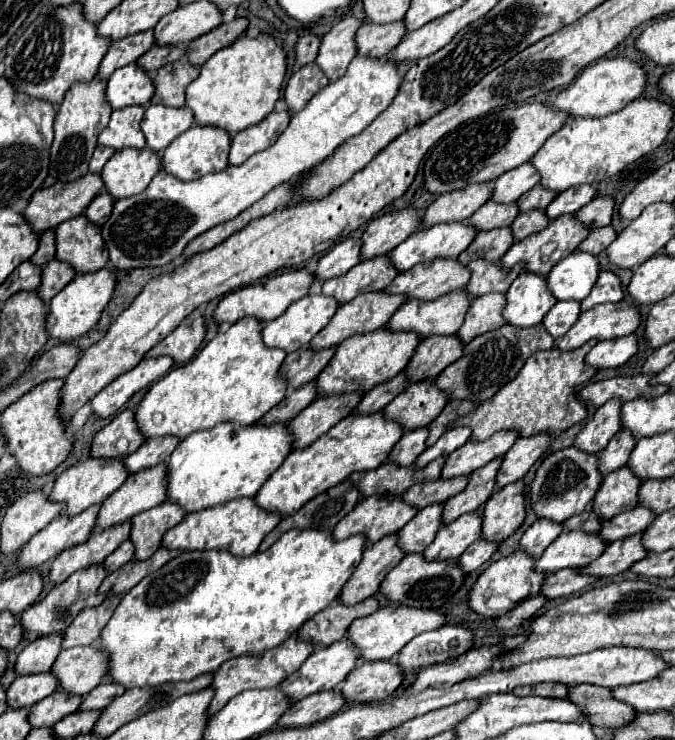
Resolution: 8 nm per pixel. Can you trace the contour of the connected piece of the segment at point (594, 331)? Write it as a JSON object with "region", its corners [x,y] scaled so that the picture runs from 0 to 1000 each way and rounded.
{"region":[[[936,408],[889,411],[859,424],[856,435],[827,459],[827,470],[850,473],[871,459],[904,459],[936,451],[948,441],[948,419]]]}

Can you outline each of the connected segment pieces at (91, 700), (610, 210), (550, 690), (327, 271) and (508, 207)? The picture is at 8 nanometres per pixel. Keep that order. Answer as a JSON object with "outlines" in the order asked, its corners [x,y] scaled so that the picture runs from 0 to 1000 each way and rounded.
{"outlines":[[[[154,919],[130,941],[124,941],[124,951],[119,954],[119,959],[154,959],[172,941],[184,938],[184,932],[187,932],[184,927],[166,919]]],[[[880,268],[871,278],[865,278],[853,292],[859,295],[859,300],[865,300],[868,305],[880,308],[880,305],[898,305],[907,300],[907,289],[910,289],[910,268]]],[[[794,924],[794,927],[770,927],[759,932],[764,941],[809,941],[809,943],[839,943],[841,941],[841,927],[836,924]]],[[[513,322],[489,338],[468,362],[471,378],[486,378],[495,373],[513,370],[521,359],[536,351],[536,324],[533,322]]],[[[726,270],[726,273],[720,273],[717,278],[711,278],[711,281],[696,292],[696,300],[699,300],[699,305],[705,305],[708,311],[729,311],[729,308],[756,305],[764,292],[767,292],[767,278],[764,278],[764,273],[738,276],[738,273],[729,273],[729,270]]]]}

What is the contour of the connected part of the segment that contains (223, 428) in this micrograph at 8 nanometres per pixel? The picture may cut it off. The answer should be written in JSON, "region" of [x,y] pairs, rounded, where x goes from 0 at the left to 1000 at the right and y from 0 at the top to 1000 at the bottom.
{"region":[[[329,570],[314,581],[281,586],[249,624],[249,676],[264,678],[276,692],[293,692],[347,673],[376,670],[433,611],[433,600],[436,592],[424,573],[356,576]]]}

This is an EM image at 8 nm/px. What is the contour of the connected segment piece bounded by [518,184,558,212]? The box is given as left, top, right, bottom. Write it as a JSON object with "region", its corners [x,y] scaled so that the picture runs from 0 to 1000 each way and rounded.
{"region":[[[791,251],[788,257],[782,257],[779,262],[773,262],[767,268],[767,278],[770,278],[770,286],[782,286],[788,281],[809,281],[827,262],[821,257],[812,257],[806,251]]]}

